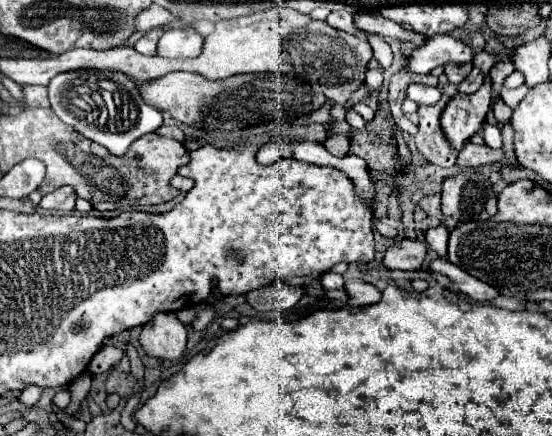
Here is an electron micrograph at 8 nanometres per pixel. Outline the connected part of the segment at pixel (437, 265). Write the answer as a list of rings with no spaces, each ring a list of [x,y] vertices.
[[[437,258],[437,260],[433,260],[433,262],[429,264],[429,270],[433,270],[433,272],[441,272],[441,274],[449,276],[449,278],[453,280],[455,288],[459,288],[461,292],[465,292],[467,296],[471,296],[471,298],[477,300],[477,302],[493,300],[493,298],[499,294],[493,286],[489,286],[489,284],[485,284],[485,282],[481,282],[481,280],[469,276],[467,272],[463,272],[459,266],[451,264],[449,260]]]

